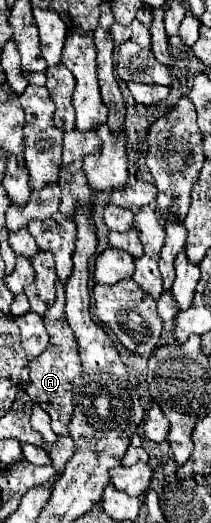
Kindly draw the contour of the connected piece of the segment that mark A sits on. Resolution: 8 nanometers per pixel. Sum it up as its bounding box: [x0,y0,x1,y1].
[26,283,80,435]

